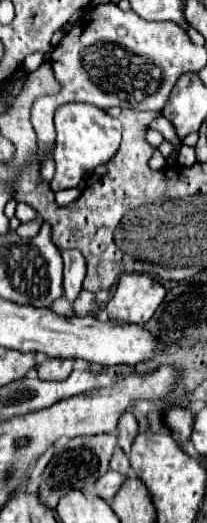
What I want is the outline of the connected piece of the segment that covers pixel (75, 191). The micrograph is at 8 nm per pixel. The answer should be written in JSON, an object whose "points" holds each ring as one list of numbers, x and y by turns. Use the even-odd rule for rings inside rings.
{"points":[[71,188,71,190,65,190,65,192,55,192,55,202,57,206,69,206,73,200,77,200,79,196,79,188]]}

